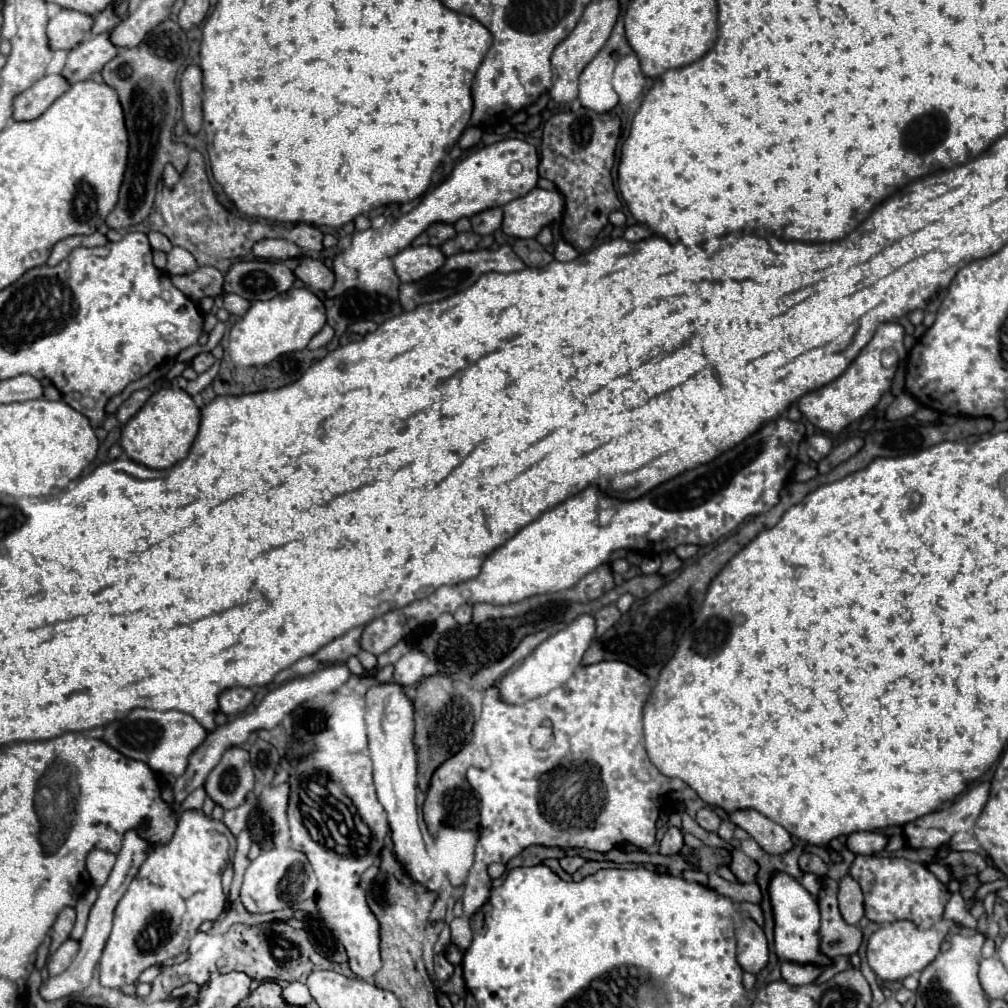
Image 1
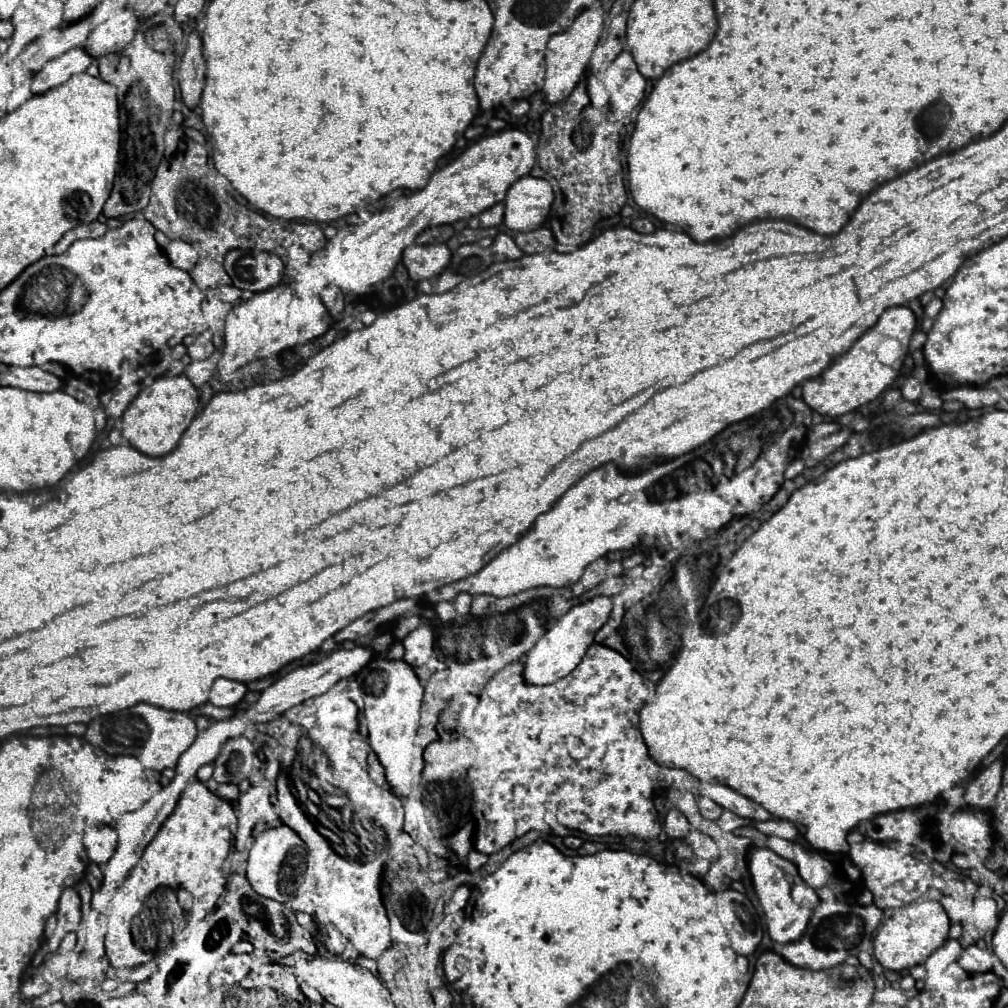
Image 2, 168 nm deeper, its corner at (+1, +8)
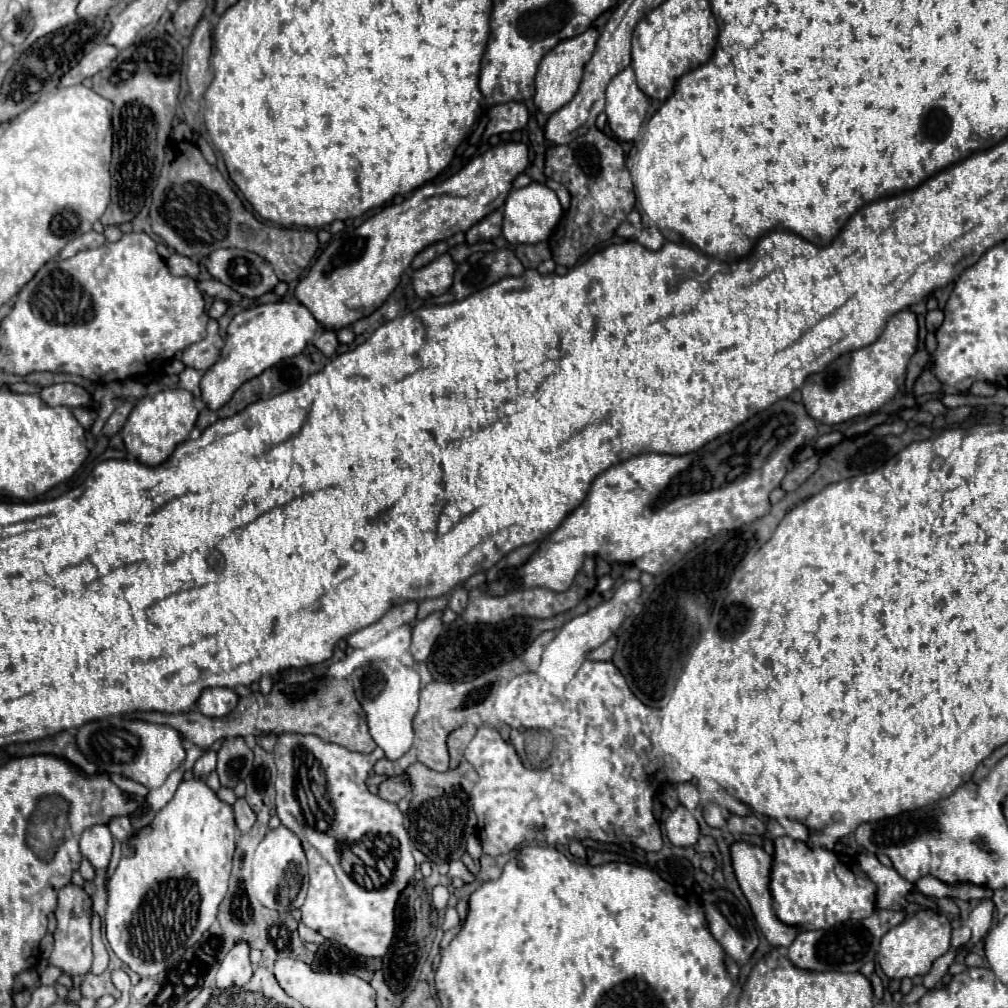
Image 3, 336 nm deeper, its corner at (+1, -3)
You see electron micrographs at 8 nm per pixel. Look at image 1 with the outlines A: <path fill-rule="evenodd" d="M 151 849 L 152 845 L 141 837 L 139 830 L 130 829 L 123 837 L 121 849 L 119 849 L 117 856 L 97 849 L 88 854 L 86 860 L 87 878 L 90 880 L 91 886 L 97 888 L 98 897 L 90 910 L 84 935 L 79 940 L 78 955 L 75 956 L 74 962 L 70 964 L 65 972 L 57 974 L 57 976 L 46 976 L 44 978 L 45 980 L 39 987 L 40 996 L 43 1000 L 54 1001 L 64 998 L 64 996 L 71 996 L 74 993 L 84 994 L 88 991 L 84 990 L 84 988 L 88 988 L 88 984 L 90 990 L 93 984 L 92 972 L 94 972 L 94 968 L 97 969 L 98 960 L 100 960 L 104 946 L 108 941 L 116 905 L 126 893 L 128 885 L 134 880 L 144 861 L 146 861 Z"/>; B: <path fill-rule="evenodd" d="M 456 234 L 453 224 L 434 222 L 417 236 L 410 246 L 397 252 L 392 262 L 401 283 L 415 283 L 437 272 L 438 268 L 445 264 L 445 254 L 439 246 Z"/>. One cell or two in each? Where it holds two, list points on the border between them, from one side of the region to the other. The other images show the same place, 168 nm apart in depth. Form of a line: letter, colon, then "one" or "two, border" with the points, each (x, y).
A: two, border (116, 856), (113, 866), (109, 871), (109, 876), (97, 889)
B: two, border (410, 245), (428, 244), (438, 247)

